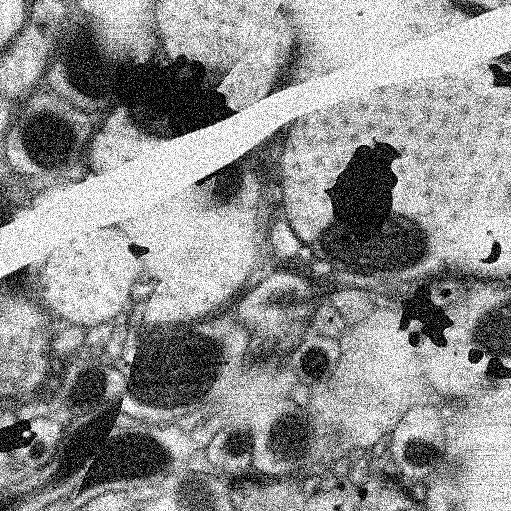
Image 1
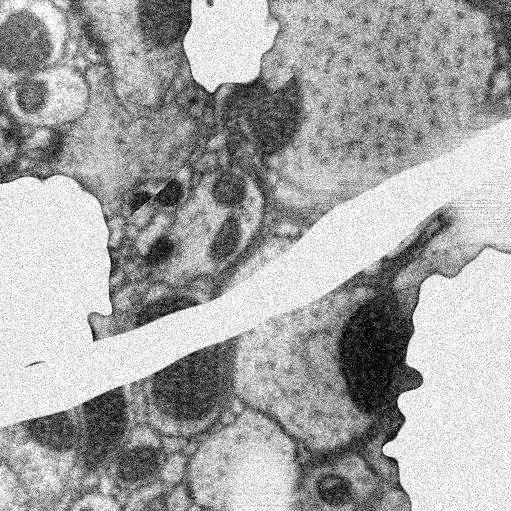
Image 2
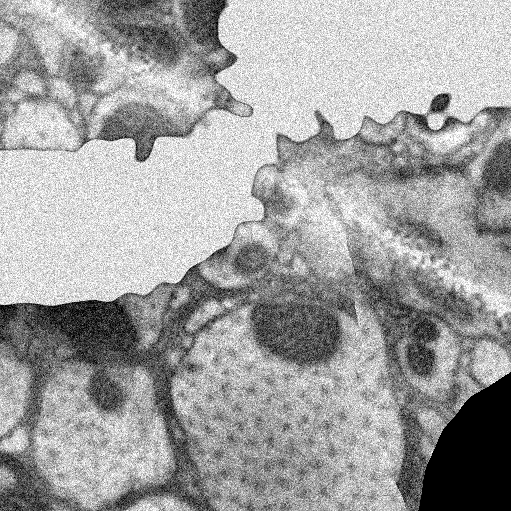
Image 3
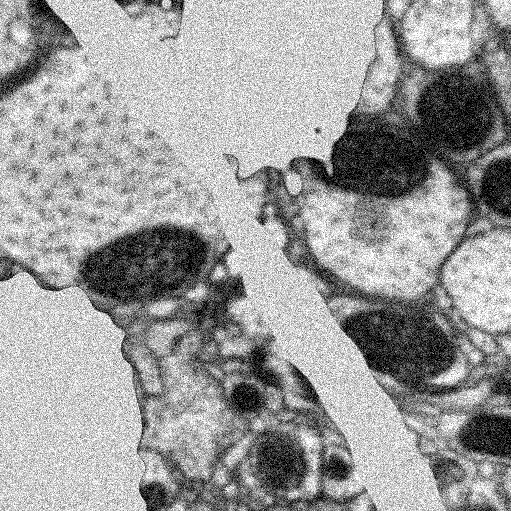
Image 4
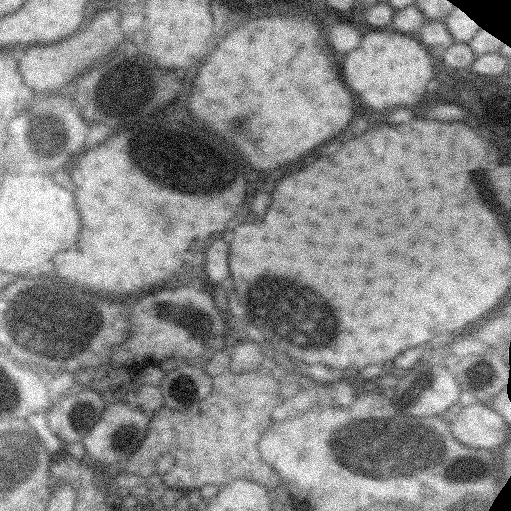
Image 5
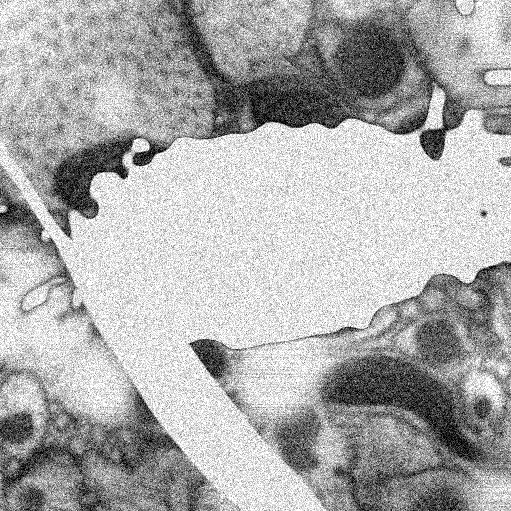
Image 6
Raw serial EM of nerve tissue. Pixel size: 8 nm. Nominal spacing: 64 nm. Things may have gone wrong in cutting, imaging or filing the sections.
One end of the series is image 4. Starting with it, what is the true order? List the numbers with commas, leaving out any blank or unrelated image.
4, 1, 6, 5, 2, 3

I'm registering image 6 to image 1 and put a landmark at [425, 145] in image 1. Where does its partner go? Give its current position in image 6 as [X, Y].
[72, 71]

